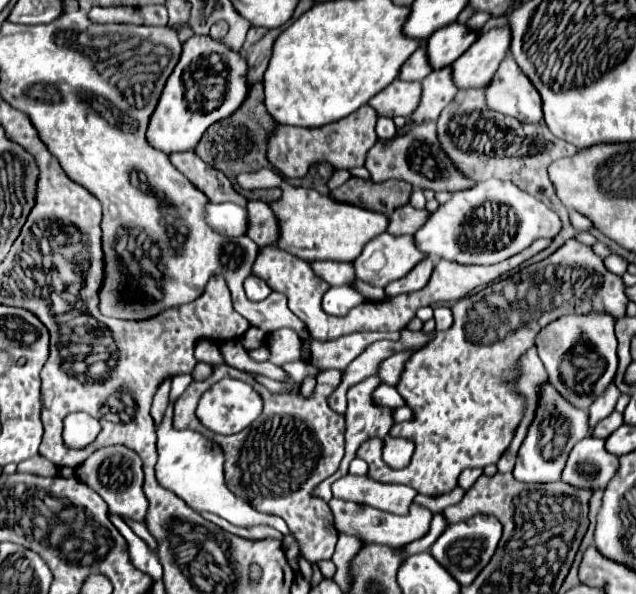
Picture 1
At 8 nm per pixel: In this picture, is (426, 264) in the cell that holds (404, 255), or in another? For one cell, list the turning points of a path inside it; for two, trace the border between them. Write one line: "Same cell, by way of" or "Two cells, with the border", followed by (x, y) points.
Two cells, with the border (384, 289), (385, 286), (388, 286), (391, 282), (397, 281), (399, 280), (399, 278), (404, 278), (423, 258), (426, 257)

